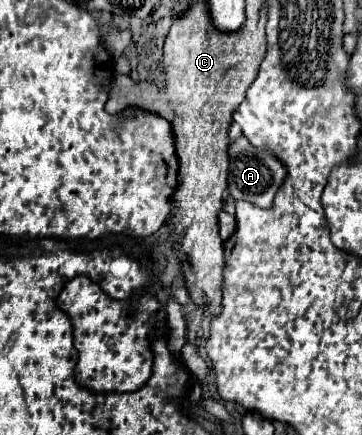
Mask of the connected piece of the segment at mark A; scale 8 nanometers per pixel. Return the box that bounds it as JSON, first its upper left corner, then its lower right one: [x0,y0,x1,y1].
[229,137,287,207]

